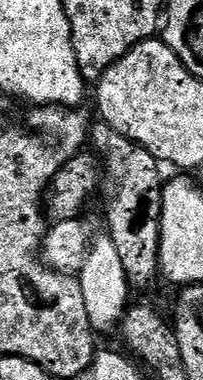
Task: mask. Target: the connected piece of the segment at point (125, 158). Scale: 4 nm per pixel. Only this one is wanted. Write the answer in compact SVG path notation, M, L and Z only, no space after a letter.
M97 122L91 128L91 144L94 144L96 155L103 158L103 172L113 179L113 193L109 196L109 209L105 212L105 220L109 223L108 239L115 242L115 251L123 261L123 270L129 279L130 289L145 288L159 280L161 272L161 215L163 202L167 195L166 189L161 189L162 161L149 153L142 144L127 139L119 130L115 130L104 122Z

